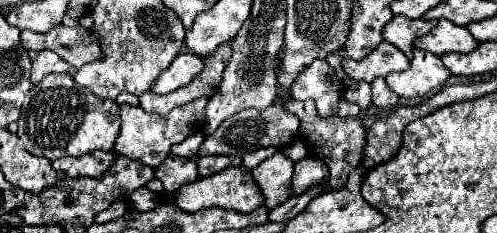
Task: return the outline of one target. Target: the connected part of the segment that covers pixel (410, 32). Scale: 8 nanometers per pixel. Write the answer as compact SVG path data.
M395 16L393 22L389 22L385 28L383 28L383 38L387 42L391 42L393 46L397 46L409 60L413 58L413 40L417 36L423 36L427 34L437 22L433 20L411 20L411 18L405 18L405 16Z

